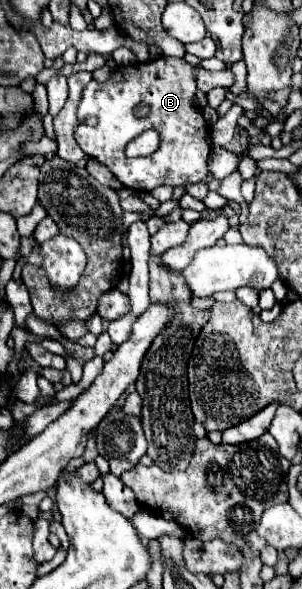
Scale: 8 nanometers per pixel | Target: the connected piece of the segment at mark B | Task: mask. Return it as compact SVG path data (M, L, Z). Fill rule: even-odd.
M157 57L156 60L142 64L130 64L130 66L118 66L112 76L98 84L98 82L90 82L84 88L82 94L82 102L78 106L78 128L74 132L74 138L78 142L78 146L86 152L86 156L102 162L126 188L132 188L136 192L150 192L156 186L168 184L168 186L186 186L192 182L200 182L206 172L208 172L208 158L210 158L210 146L208 146L208 130L206 130L206 122L202 118L202 112L195 107L195 94L197 91L194 70L198 66L192 66L184 60L177 57ZM94 116L98 118L96 126L88 126L84 122L84 118ZM154 128L160 132L160 148L148 156L148 158L128 158L124 154L126 144L136 138L138 134L142 134L144 130Z

